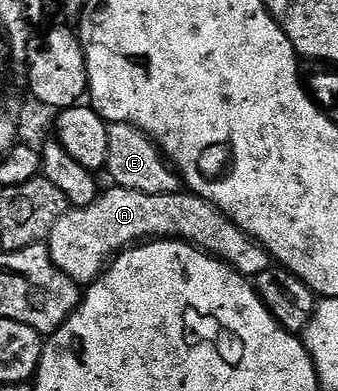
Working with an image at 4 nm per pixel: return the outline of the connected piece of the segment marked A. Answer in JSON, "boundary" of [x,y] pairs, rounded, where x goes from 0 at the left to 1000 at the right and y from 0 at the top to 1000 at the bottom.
{"boundary":[[[352,483],[293,491],[266,524],[198,532],[166,581],[154,581],[142,634],[154,673],[189,703],[201,703],[234,731],[263,731],[269,719],[299,708],[320,670],[367,637],[447,611],[524,611],[550,616],[627,655],[669,668],[719,708],[749,714],[769,693],[802,685],[805,660],[772,621],[737,606],[719,586],[698,581],[627,519],[559,488],[426,499],[426,488]]]}

